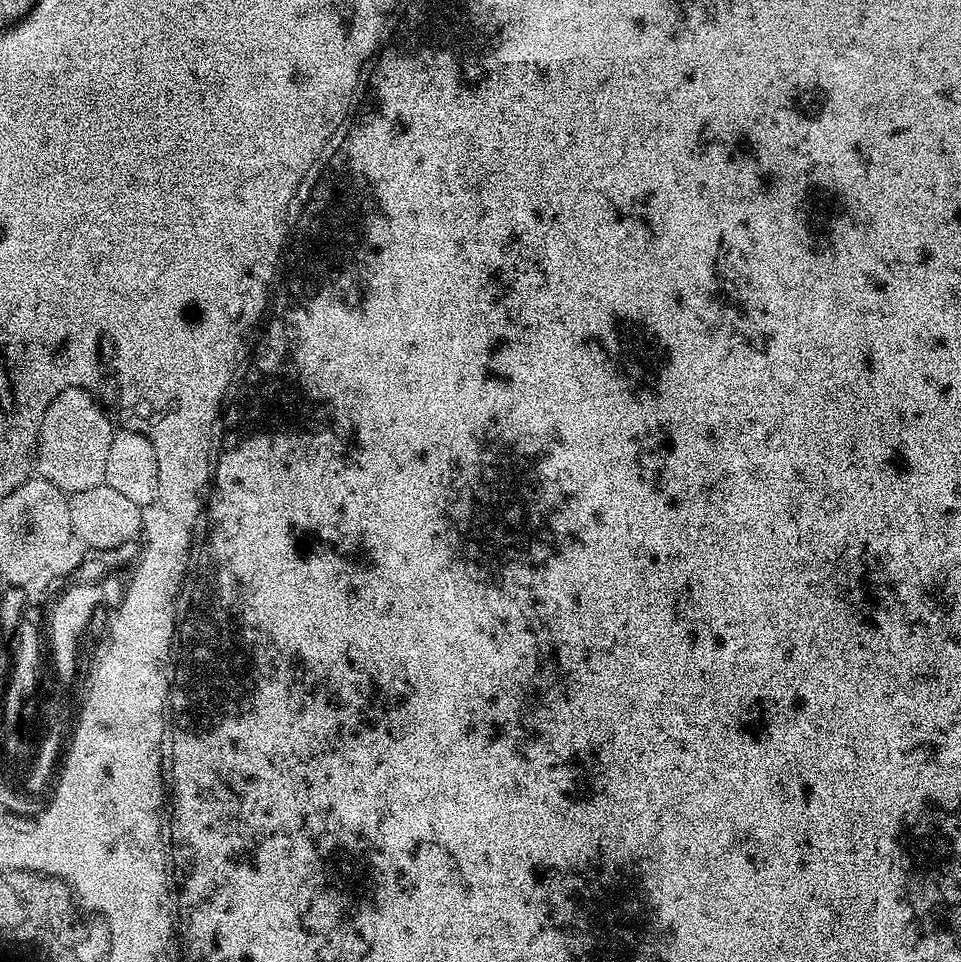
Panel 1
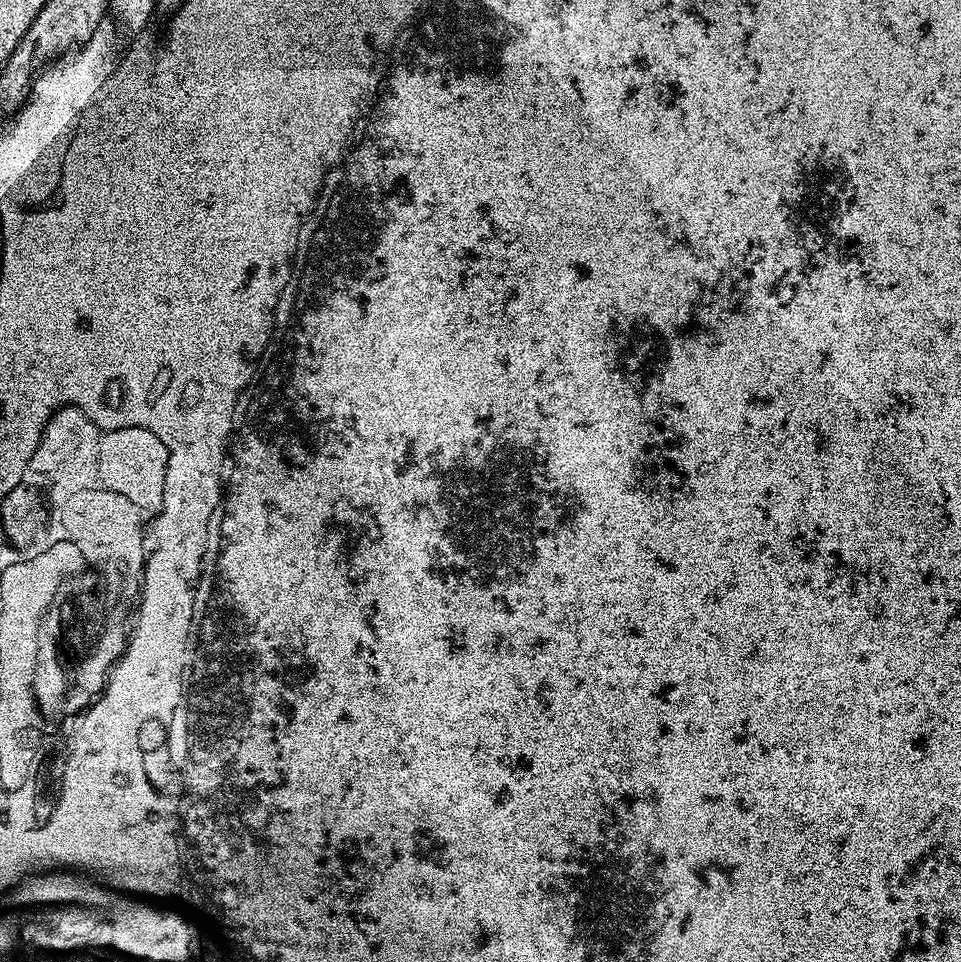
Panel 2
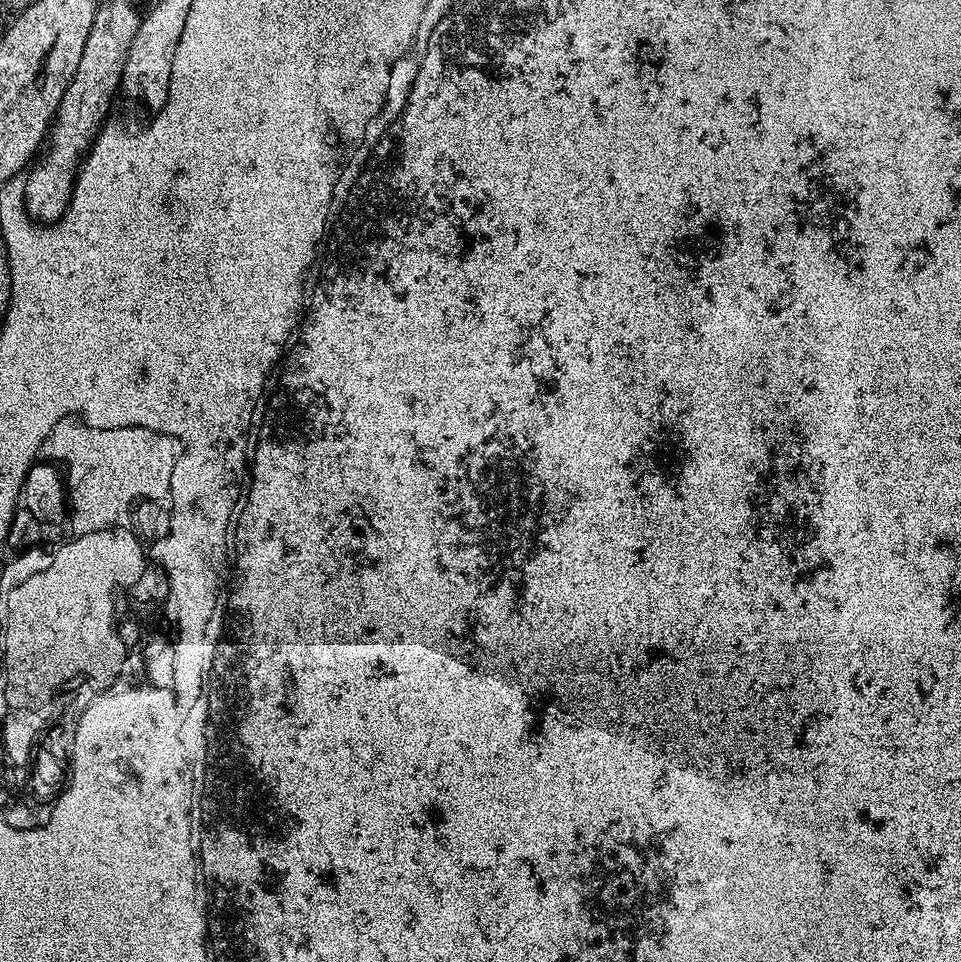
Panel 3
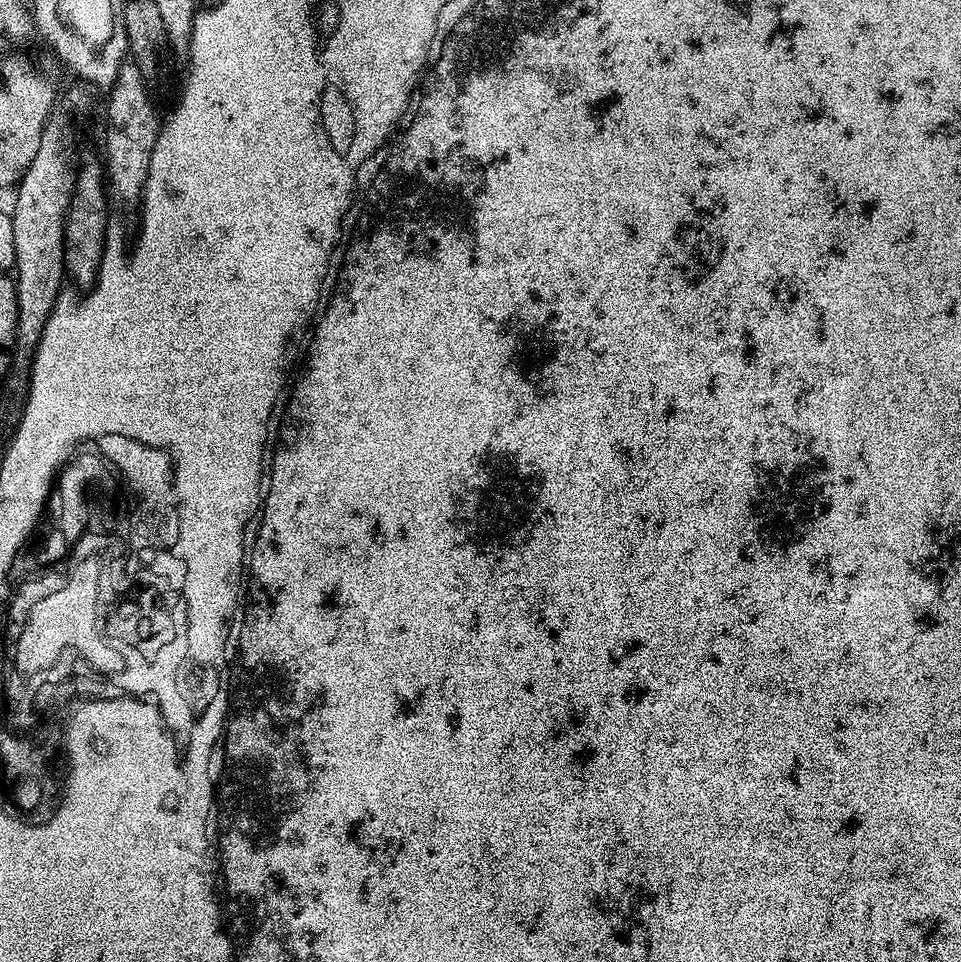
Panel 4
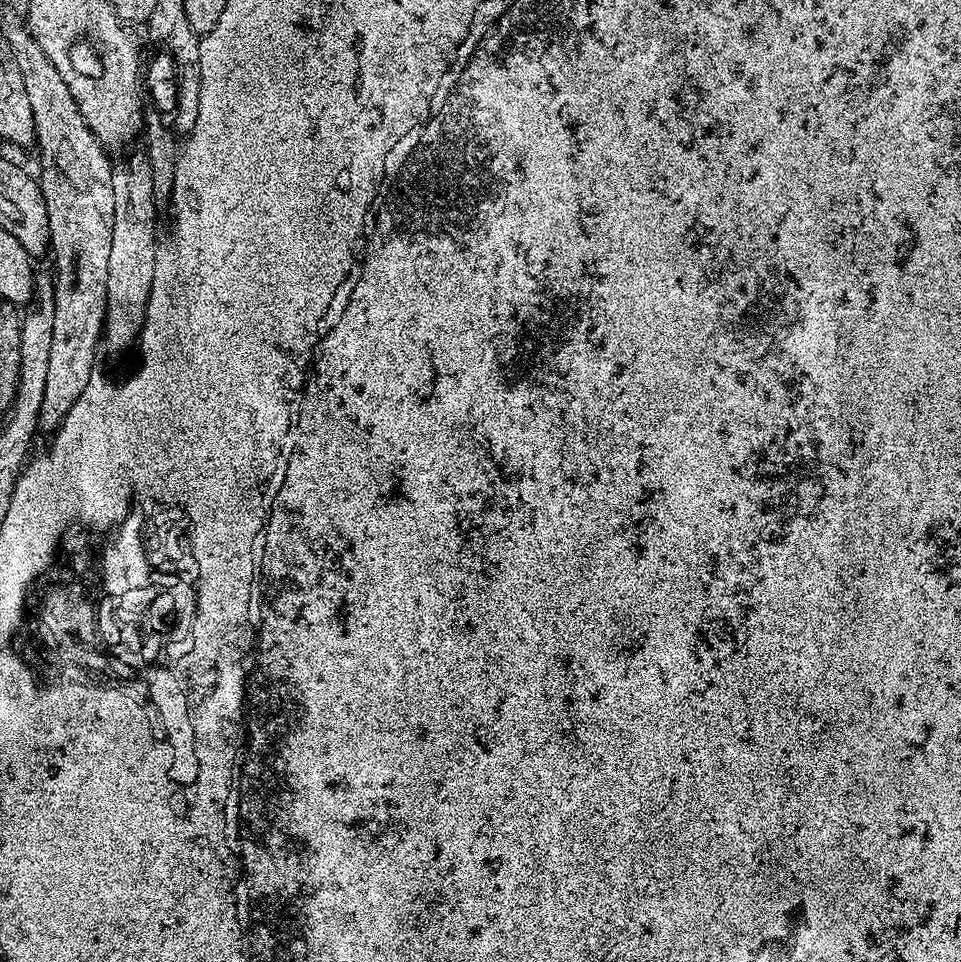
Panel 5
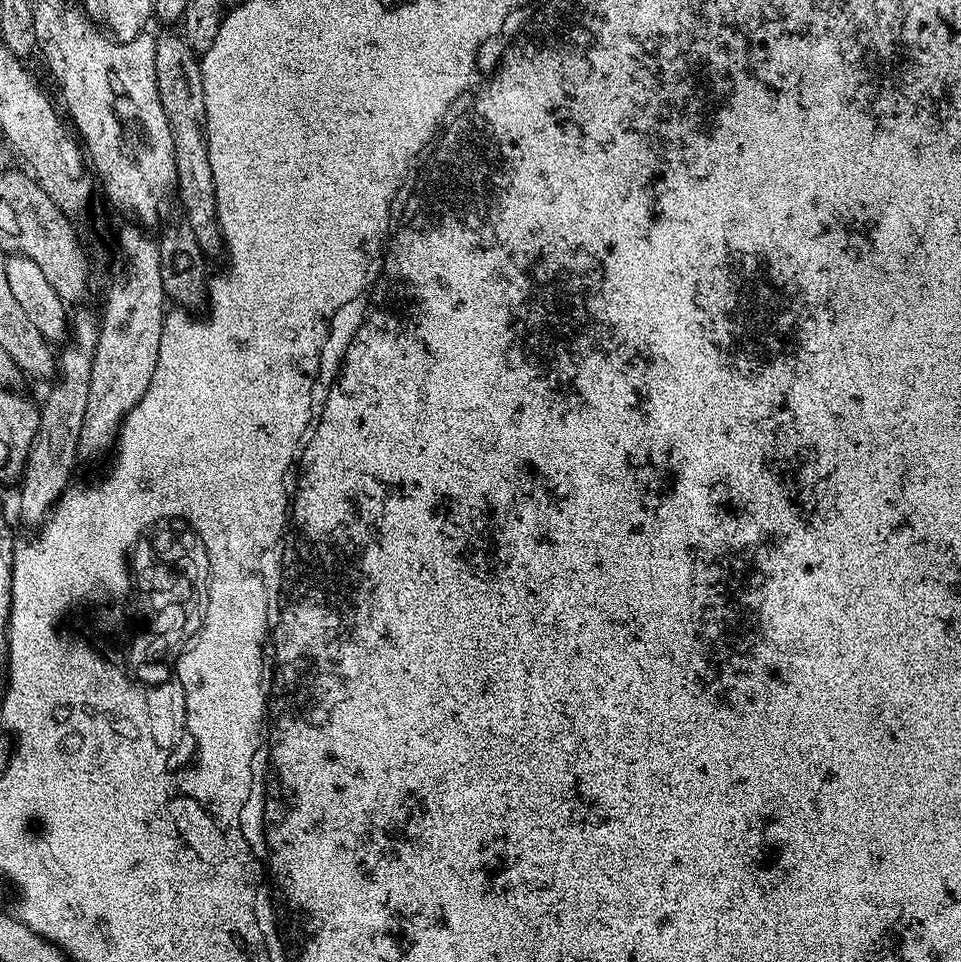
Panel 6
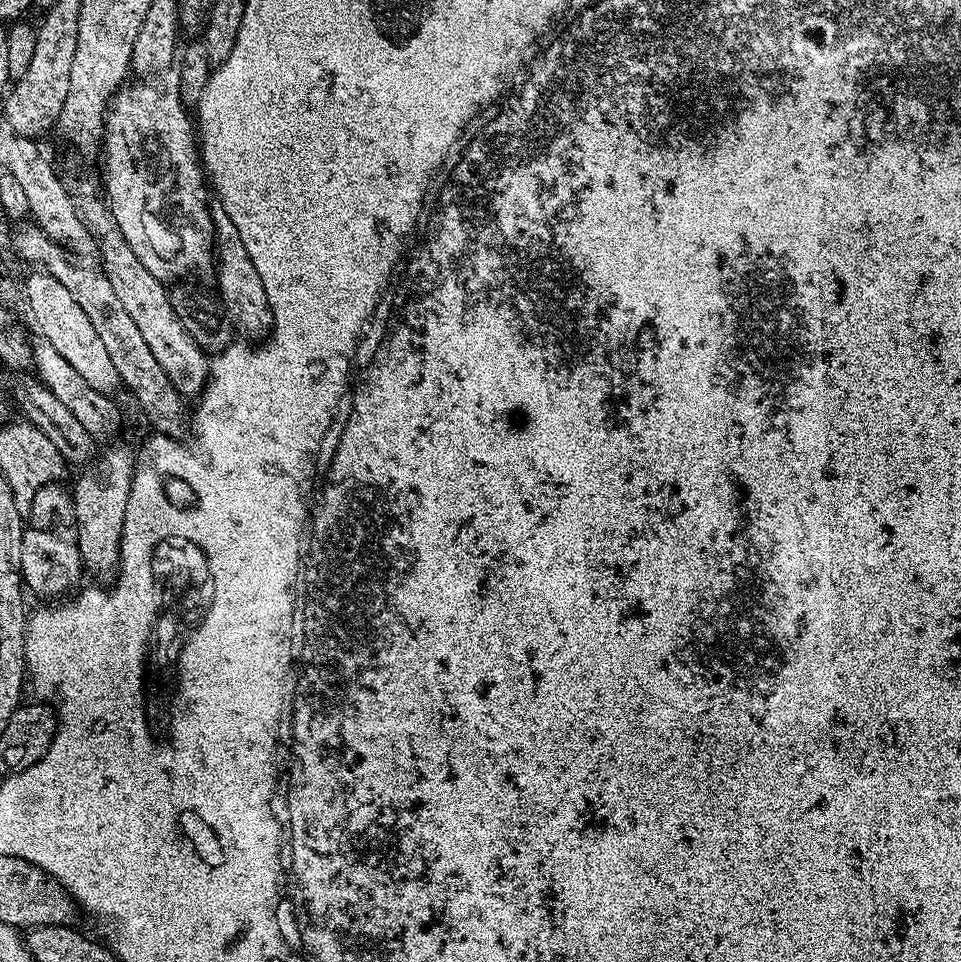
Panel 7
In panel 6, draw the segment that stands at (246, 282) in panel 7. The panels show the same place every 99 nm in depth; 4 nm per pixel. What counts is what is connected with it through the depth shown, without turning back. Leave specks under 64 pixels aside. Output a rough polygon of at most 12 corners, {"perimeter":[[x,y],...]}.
{"perimeter":[[156,36],[178,200],[201,252],[221,251],[200,56]]}

